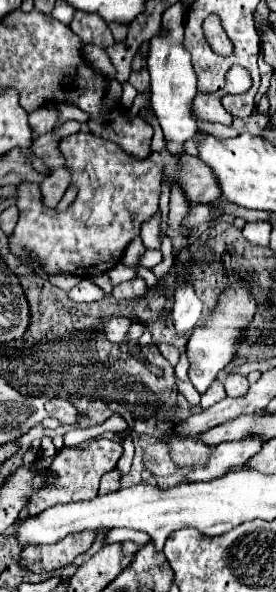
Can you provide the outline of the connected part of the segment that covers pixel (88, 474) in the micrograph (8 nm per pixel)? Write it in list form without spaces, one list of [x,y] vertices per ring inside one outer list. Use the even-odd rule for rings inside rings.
[[[96,439],[96,441],[84,443],[80,447],[64,447],[62,451],[56,453],[54,461],[50,463],[50,467],[54,467],[54,473],[58,475],[58,487],[46,487],[46,491],[42,491],[42,495],[34,495],[34,499],[30,499],[30,507],[24,513],[36,515],[36,511],[44,511],[54,505],[94,499],[98,495],[100,477],[106,471],[112,471],[116,467],[120,455],[122,455],[122,443],[112,441],[112,439]]]

